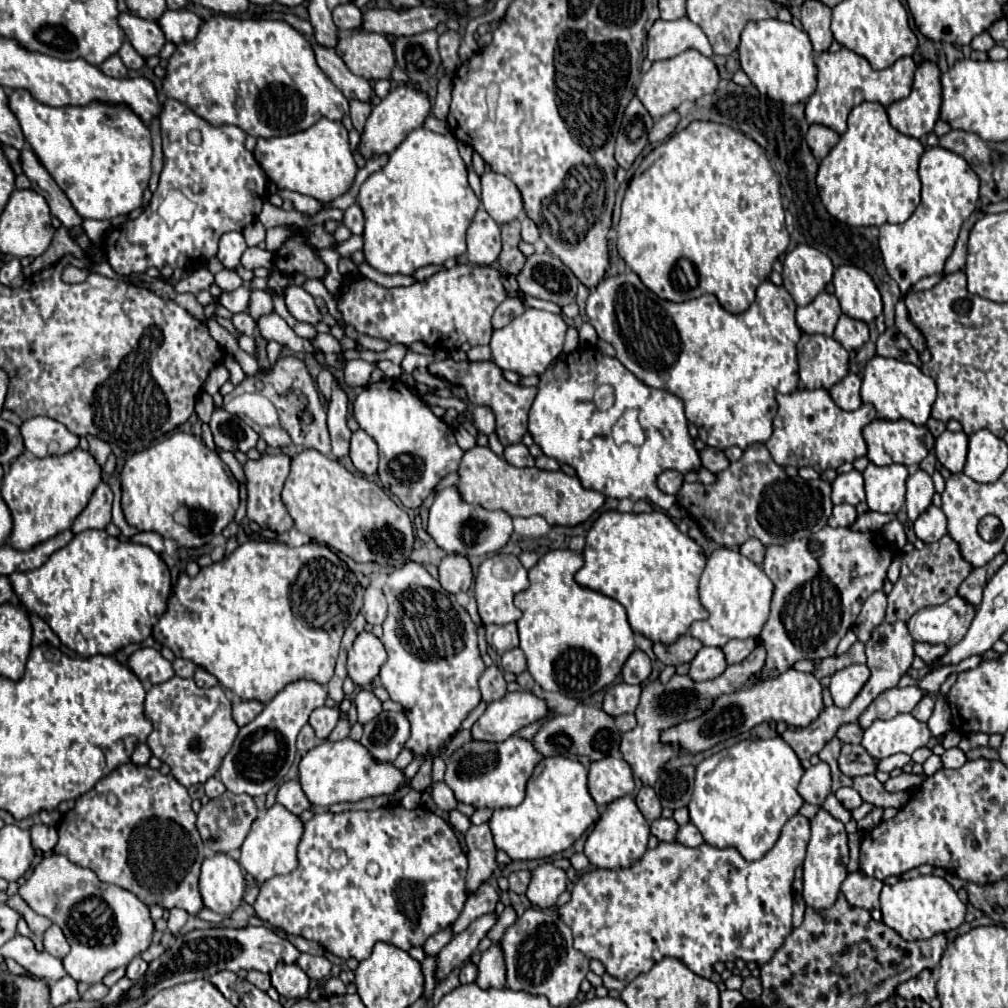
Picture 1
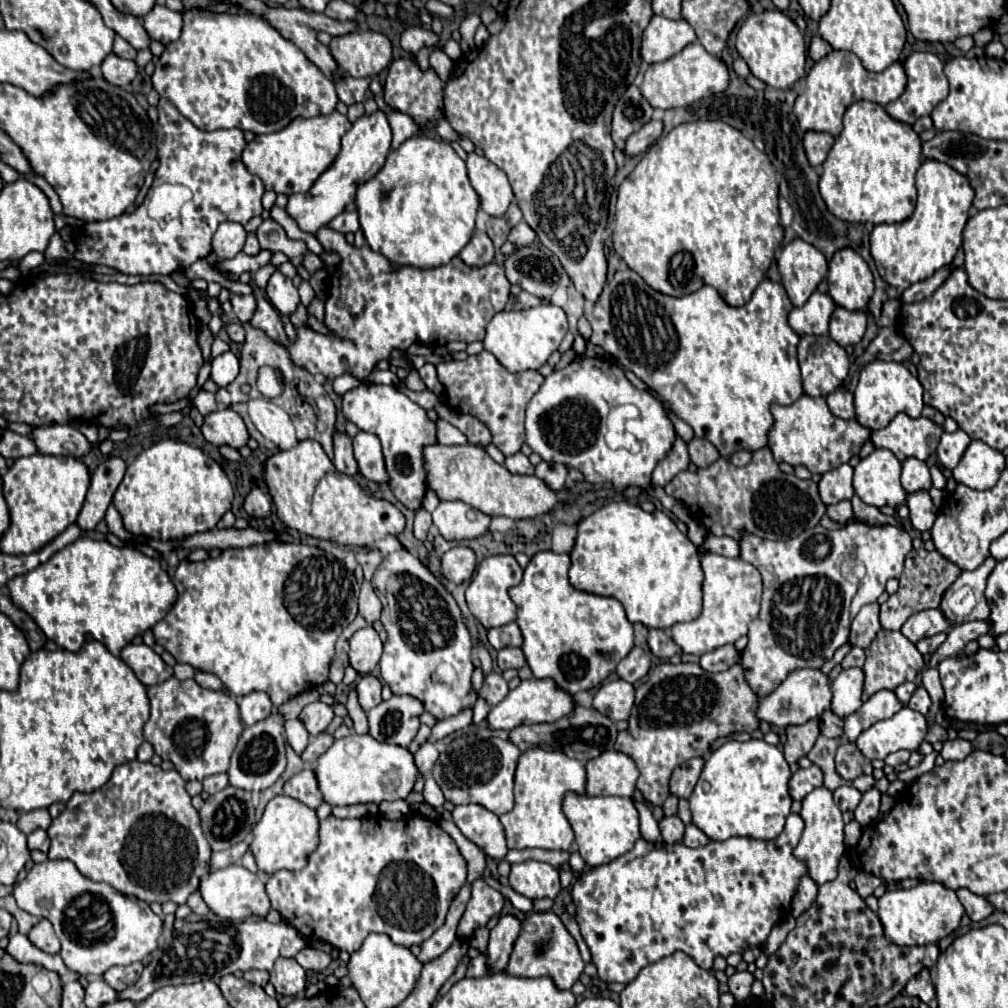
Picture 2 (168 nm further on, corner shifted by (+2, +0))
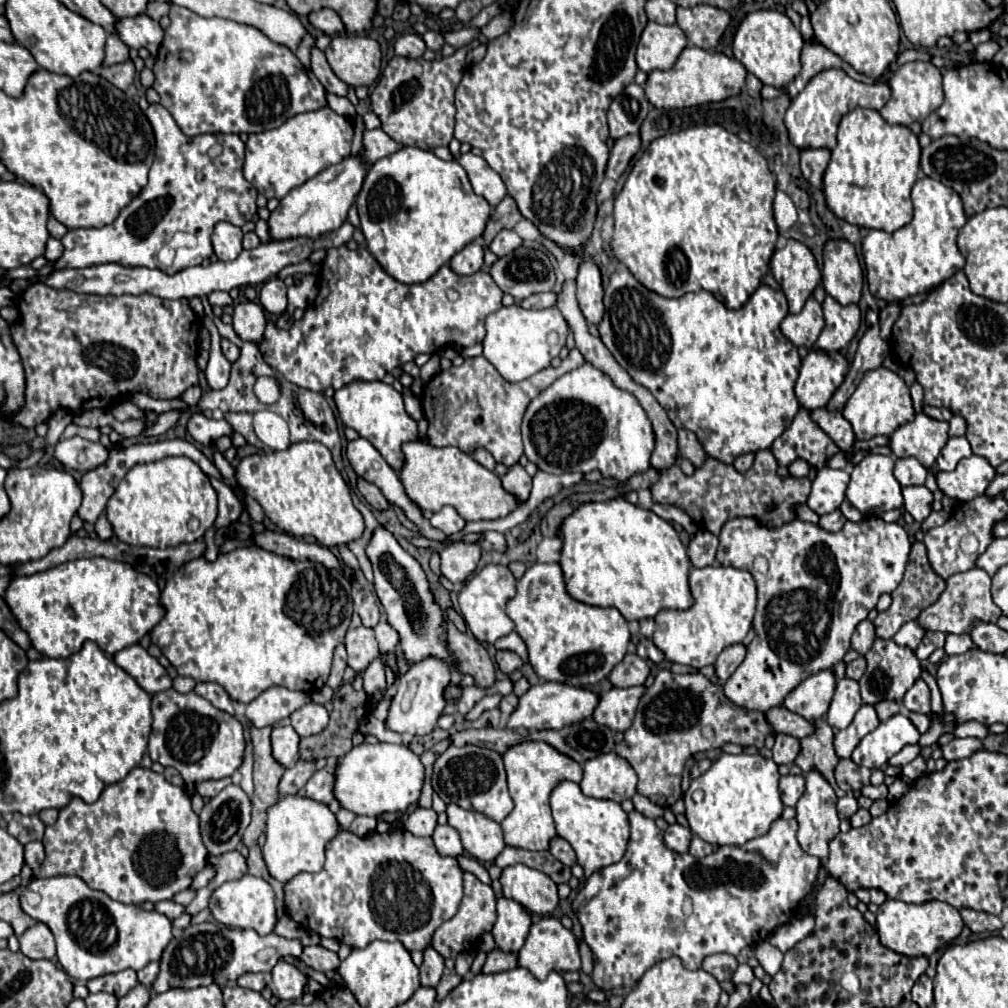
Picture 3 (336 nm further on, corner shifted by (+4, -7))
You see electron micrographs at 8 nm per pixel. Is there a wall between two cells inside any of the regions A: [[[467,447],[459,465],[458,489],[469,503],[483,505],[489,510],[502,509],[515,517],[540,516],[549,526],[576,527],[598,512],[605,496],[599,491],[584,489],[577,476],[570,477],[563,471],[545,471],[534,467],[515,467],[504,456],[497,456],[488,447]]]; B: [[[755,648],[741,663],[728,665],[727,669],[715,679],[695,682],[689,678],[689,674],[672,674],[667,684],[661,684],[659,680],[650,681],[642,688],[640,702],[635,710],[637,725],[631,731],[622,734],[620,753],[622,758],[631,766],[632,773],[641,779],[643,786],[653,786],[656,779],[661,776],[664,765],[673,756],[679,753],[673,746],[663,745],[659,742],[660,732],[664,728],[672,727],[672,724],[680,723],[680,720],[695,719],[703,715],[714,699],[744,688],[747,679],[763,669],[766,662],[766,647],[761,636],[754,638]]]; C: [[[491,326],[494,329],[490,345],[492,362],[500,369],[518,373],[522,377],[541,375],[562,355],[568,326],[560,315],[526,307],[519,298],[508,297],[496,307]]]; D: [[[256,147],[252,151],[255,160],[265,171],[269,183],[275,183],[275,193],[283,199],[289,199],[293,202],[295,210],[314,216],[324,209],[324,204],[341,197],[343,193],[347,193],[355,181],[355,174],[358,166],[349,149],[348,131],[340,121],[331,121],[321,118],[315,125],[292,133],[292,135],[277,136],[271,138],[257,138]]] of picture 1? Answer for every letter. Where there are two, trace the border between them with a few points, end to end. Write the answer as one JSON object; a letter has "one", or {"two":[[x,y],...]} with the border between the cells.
{"A":"one","B":"one","C":{"two":[[526,307],[522,313],[515,316],[504,326],[494,330]]},"D":{"two":[[275,189],[287,188],[301,195],[316,198],[323,204]]}}

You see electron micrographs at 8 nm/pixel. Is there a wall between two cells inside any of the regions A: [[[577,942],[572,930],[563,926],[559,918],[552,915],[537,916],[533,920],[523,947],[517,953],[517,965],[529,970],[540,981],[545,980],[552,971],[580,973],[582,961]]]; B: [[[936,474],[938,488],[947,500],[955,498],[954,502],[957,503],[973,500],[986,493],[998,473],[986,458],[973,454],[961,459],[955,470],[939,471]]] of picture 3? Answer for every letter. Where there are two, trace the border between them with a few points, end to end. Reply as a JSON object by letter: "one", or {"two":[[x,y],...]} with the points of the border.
{"A":"one","B":"one"}

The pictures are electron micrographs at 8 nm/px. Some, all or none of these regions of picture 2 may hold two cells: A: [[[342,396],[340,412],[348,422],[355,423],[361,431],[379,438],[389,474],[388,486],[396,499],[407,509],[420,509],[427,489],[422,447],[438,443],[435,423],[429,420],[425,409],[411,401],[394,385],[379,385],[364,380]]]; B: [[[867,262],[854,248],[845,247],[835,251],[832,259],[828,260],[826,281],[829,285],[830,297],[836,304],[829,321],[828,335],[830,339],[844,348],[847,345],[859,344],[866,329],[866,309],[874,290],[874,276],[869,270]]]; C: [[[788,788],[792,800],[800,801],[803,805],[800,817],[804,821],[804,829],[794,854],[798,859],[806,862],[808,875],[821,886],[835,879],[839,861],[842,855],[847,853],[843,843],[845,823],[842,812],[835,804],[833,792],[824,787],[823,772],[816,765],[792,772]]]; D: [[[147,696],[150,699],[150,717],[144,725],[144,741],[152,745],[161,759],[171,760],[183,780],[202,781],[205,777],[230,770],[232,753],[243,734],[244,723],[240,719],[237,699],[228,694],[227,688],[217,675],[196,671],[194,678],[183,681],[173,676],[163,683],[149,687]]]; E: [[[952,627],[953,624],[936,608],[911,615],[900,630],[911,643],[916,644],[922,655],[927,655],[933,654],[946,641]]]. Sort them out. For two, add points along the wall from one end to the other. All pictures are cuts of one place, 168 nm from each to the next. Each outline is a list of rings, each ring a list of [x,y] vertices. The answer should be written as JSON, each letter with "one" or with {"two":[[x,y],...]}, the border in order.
{"A":"one","B":{"two":[[836,305],[839,304],[849,310],[865,311]]},"C":{"two":[[823,786],[813,788],[802,801]]},"D":{"two":[[194,678],[198,684],[205,688],[227,692]]},"E":{"two":[[947,632],[937,632],[930,636],[924,636],[916,644]]}}

